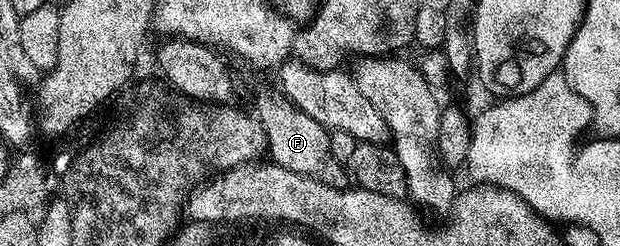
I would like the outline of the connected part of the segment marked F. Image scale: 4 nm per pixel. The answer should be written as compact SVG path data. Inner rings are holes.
M273 89L271 90L260 91L255 96L254 107L252 107L254 117L262 123L266 133L269 161L297 174L321 175L321 170L325 168L330 158L330 134L326 127L297 110L285 98L279 96Z

